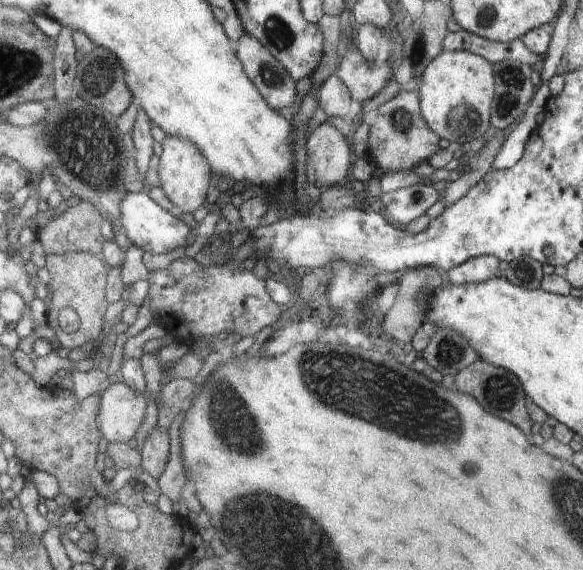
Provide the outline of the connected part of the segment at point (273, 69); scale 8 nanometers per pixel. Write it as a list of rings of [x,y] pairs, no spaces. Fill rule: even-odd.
[[[244,33],[236,44],[243,69],[263,95],[264,101],[280,111],[296,99],[296,83],[291,74],[256,37]]]

